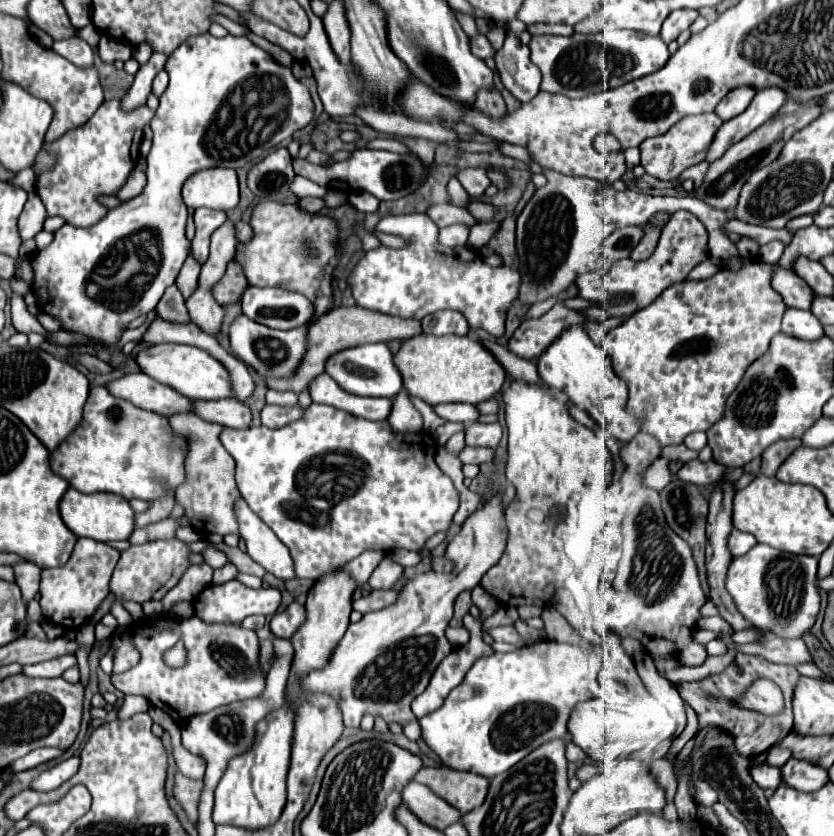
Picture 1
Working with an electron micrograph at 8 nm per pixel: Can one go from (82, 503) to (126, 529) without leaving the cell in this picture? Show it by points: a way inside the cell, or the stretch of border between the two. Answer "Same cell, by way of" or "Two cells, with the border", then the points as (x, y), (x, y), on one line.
Same cell, by way of (104, 516)

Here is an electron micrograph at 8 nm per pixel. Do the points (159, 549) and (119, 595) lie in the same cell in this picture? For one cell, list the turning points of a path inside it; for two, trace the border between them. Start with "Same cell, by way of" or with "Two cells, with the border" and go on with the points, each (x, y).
Same cell, by way of (134, 566)

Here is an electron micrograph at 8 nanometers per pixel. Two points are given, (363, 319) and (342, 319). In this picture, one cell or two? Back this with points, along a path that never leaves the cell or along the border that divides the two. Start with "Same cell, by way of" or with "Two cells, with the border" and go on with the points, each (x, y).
Same cell, by way of (352, 317)

